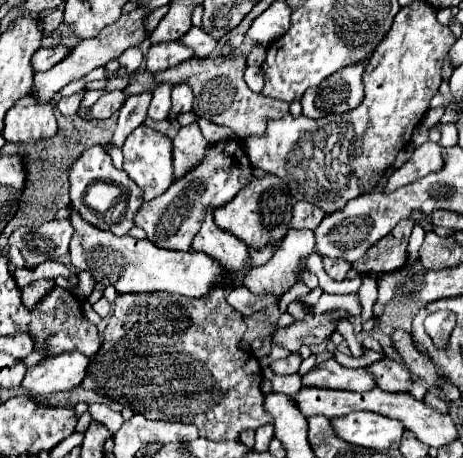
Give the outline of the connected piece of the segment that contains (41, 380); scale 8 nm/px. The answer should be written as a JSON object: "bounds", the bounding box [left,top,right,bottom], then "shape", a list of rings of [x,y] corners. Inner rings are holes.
{"bounds":[20,351,90,397],"shape":[[[78,351],[60,353],[52,359],[44,359],[42,363],[30,367],[20,387],[32,397],[48,397],[58,391],[70,391],[82,383],[88,363],[90,359]]]}

